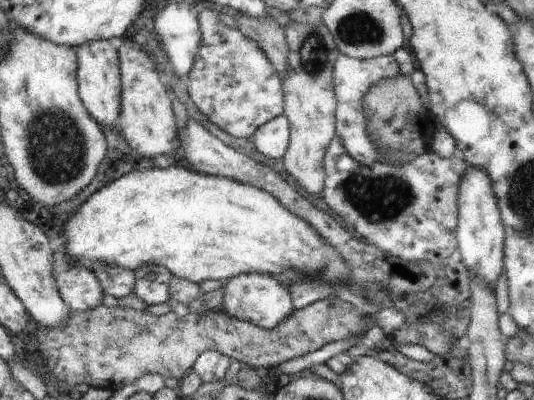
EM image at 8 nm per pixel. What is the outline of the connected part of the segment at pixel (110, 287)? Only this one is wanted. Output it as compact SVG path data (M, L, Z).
M111 264L96 265L92 271L99 279L105 294L110 294L116 299L133 294L137 279L135 271L123 268L123 266L111 266Z

